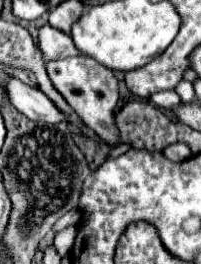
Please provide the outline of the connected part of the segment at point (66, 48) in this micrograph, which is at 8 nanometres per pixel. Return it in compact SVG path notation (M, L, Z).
M44 25L40 27L38 31L38 47L44 55L46 61L50 59L62 59L62 57L72 57L74 53L80 53L74 43L72 43L72 37L64 31L58 31L50 25Z

